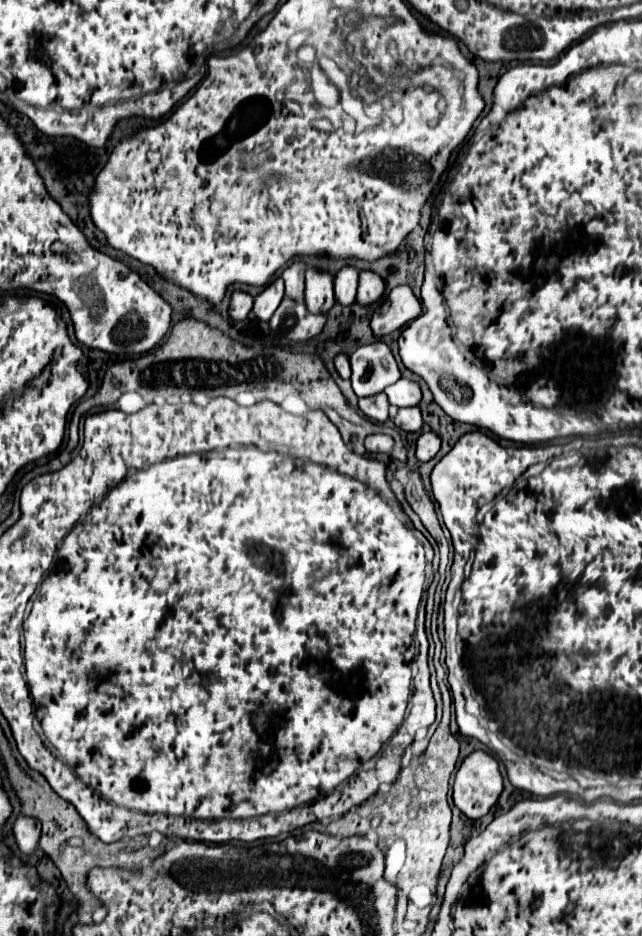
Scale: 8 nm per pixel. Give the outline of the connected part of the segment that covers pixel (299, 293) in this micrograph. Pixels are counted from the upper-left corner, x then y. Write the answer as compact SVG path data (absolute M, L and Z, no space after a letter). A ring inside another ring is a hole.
M292 263L282 273L282 279L286 281L286 297L292 301L304 297L304 269L304 263Z

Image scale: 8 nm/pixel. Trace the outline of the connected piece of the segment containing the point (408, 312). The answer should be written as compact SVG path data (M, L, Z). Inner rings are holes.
M408 285L394 287L390 295L384 299L384 303L374 311L370 321L372 331L378 339L390 335L392 331L410 323L420 311L422 311L420 301L416 299L416 295Z

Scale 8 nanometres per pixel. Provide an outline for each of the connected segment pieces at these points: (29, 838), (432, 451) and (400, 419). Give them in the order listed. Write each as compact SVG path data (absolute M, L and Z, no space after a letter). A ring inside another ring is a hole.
M18 817L14 823L14 837L16 837L18 849L24 855L32 855L40 841L40 823L30 817Z
M422 433L416 441L416 457L420 461L430 461L440 451L440 437L436 433Z
M408 407L408 409L400 409L398 415L394 417L394 423L398 429L402 431L422 431L422 413L418 407Z

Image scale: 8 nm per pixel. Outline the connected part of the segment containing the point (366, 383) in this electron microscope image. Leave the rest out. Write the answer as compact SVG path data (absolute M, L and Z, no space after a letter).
M382 341L364 345L350 355L352 389L358 397L372 397L396 383L402 375L390 347Z

